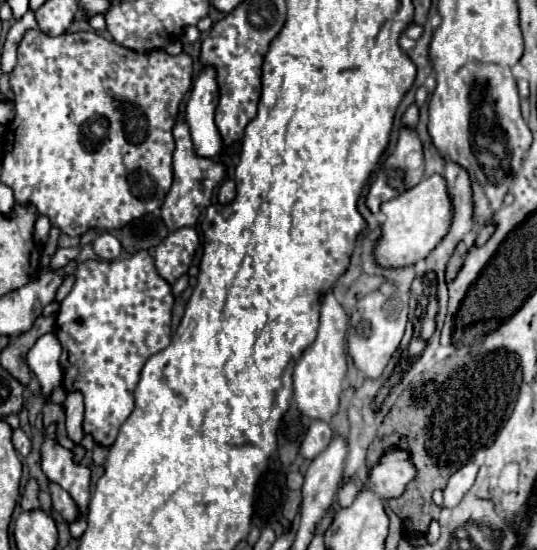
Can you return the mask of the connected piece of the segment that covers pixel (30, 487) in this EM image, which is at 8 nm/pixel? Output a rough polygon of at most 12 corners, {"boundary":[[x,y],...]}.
{"boundary":[[31,478],[27,482],[21,508],[35,510],[39,508],[37,492],[39,486]]}

